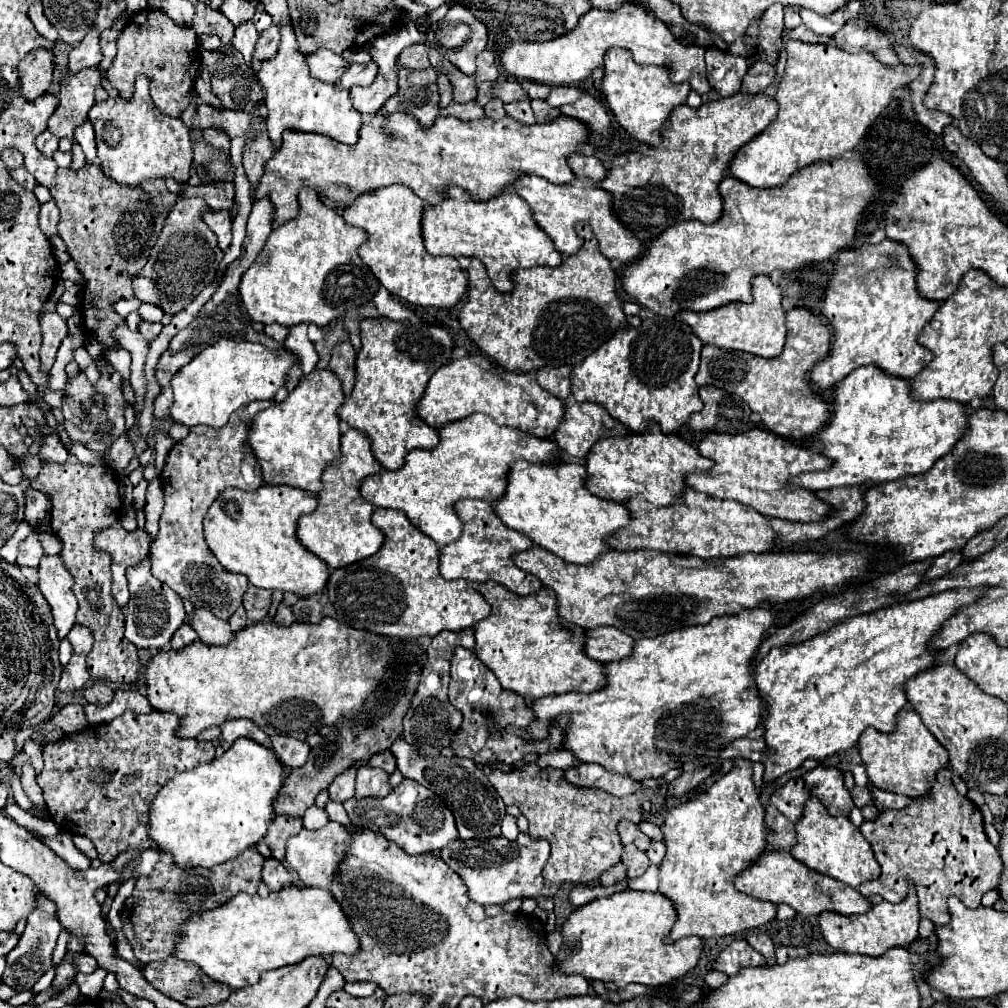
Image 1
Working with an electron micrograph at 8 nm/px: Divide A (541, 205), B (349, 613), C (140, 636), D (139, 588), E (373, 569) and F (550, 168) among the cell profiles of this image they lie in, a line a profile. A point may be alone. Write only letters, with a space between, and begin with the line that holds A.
A
B E
C D
F

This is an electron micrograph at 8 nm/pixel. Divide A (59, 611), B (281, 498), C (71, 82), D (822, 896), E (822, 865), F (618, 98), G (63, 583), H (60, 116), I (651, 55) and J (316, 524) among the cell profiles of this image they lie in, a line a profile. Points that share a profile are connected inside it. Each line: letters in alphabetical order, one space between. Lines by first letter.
A G
B
C H
D
E
F
I
J

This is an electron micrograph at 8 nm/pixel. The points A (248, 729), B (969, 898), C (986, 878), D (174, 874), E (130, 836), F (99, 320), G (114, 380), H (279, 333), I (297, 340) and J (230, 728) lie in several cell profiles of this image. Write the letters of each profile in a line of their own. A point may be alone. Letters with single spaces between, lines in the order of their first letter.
A J
B C
D
E
F
G
H
I

